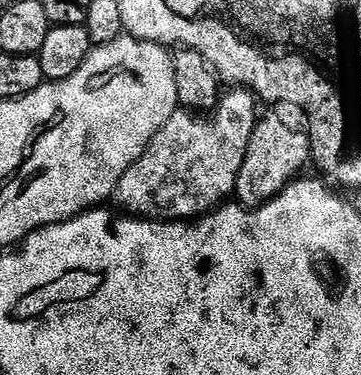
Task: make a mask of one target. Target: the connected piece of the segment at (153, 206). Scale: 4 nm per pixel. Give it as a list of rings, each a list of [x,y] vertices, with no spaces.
[[[234,87],[220,97],[211,114],[179,110],[155,134],[148,150],[123,174],[115,193],[128,215],[146,220],[191,220],[212,212],[236,193],[239,170],[247,158],[247,146],[259,119],[258,101],[247,88]]]

